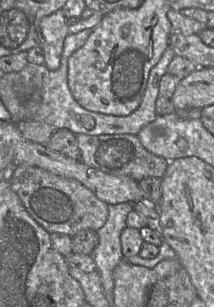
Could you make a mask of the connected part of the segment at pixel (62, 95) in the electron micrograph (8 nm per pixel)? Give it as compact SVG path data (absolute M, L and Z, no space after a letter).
M84 29L76 34L68 34L64 41L60 67L57 70L46 70L43 76L42 104L36 113L36 120L45 122L56 129L68 129L74 134L133 134L137 135L142 127L152 122L156 117L156 98L159 91L159 80L167 72L167 67L174 57L173 50L168 47L159 61L149 72L147 85L138 108L127 116L114 116L89 111L78 104L68 87L68 59L70 55L82 47L92 32L92 29Z

